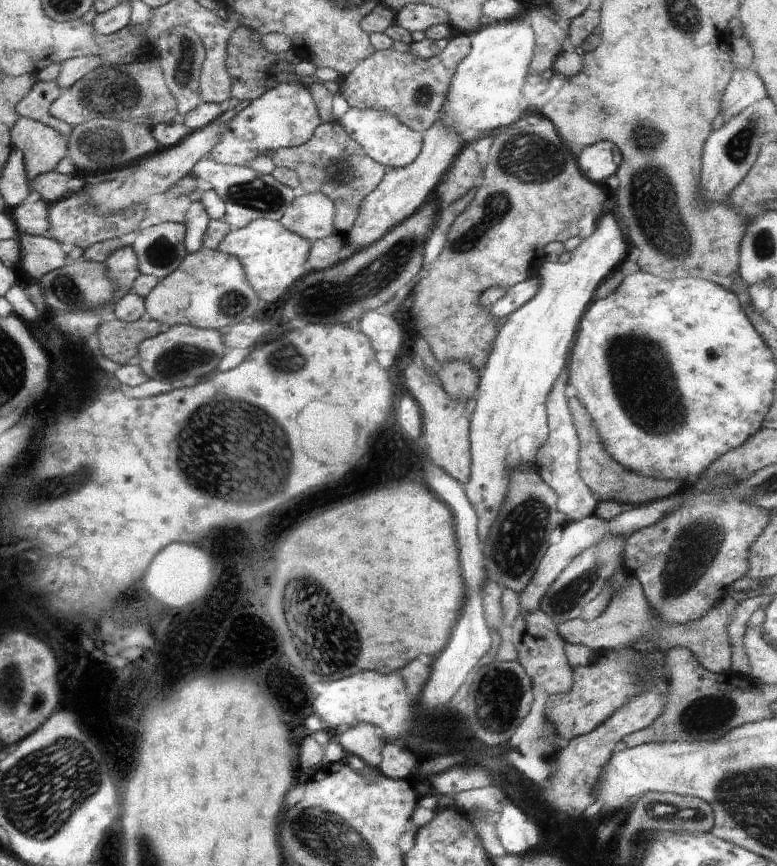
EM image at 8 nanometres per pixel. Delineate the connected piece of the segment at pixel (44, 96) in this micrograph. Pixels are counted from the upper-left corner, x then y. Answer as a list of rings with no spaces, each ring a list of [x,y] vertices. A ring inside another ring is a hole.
[[[56,80],[36,81],[31,92],[16,107],[19,116],[47,123],[54,129],[59,128],[62,135],[68,135],[68,138],[70,138],[73,126],[50,116],[52,102],[58,100],[63,91],[63,87]]]

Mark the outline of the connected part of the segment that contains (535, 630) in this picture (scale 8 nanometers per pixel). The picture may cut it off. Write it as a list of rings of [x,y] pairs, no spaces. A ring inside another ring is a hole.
[[[539,608],[534,612],[519,612],[512,622],[511,641],[518,652],[518,662],[524,667],[531,682],[542,686],[546,694],[564,694],[574,684],[572,679],[573,668],[566,658],[564,650],[565,640],[559,633],[557,624],[546,616]]]

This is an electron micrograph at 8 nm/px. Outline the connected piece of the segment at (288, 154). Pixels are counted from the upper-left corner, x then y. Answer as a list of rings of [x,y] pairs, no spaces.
[[[338,120],[322,123],[308,139],[297,147],[286,147],[270,153],[276,167],[284,167],[297,172],[301,193],[322,193],[335,204],[334,228],[339,234],[346,235],[354,226],[358,209],[364,198],[376,190],[382,182],[387,168],[372,158],[360,144],[354,142]]]

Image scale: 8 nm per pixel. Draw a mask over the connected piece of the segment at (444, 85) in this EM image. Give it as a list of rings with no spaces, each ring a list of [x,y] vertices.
[[[465,33],[450,38],[446,48],[428,60],[420,60],[408,51],[403,53],[392,48],[375,50],[348,76],[340,79],[340,94],[350,108],[388,110],[408,128],[424,132],[438,119],[450,90],[452,76],[470,50],[470,37]]]

